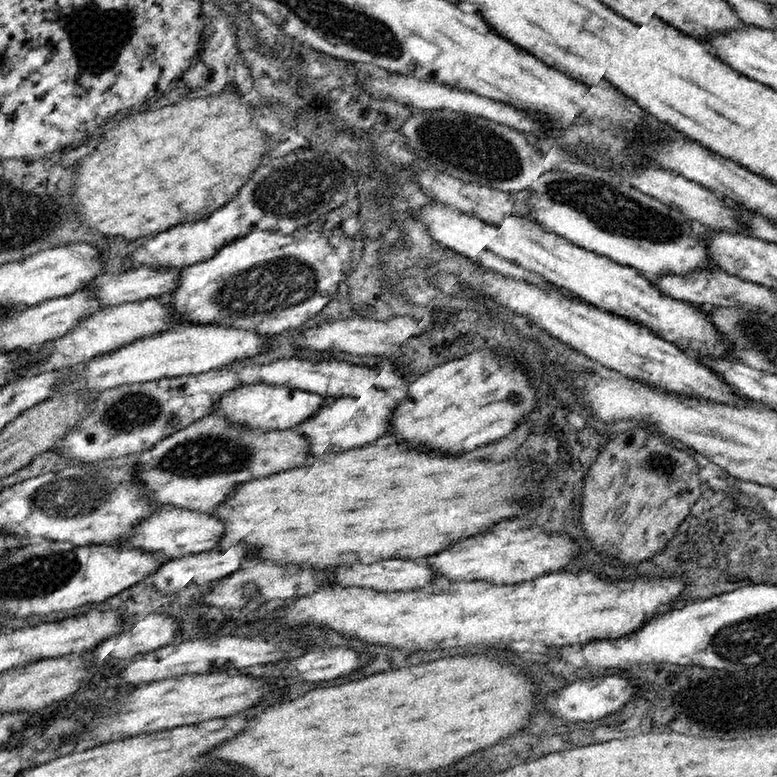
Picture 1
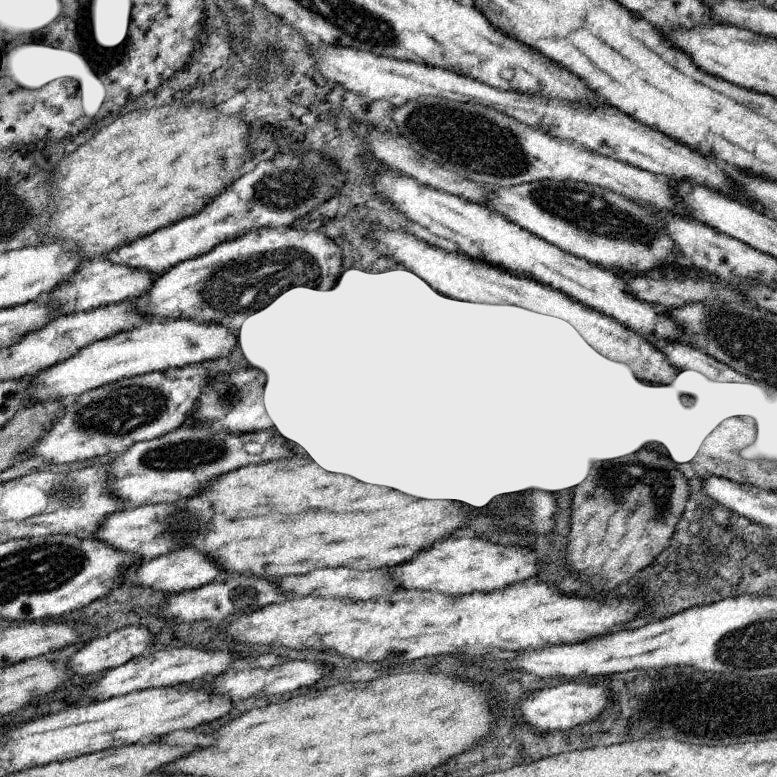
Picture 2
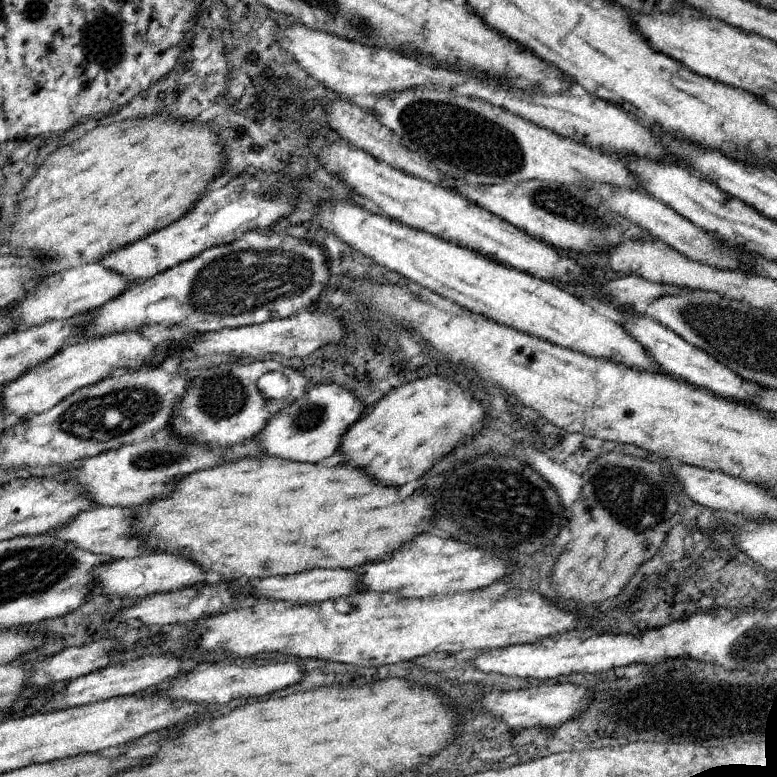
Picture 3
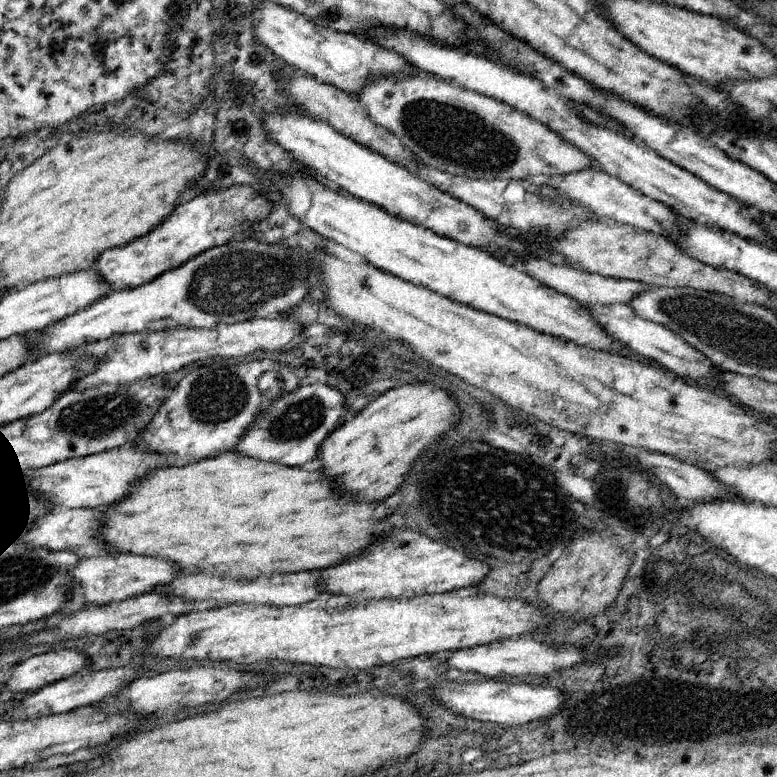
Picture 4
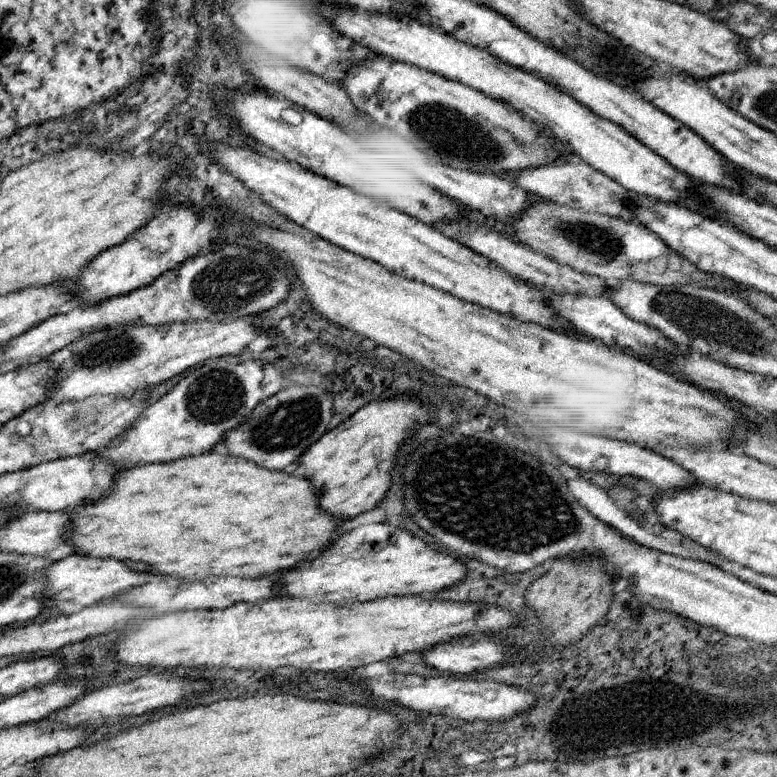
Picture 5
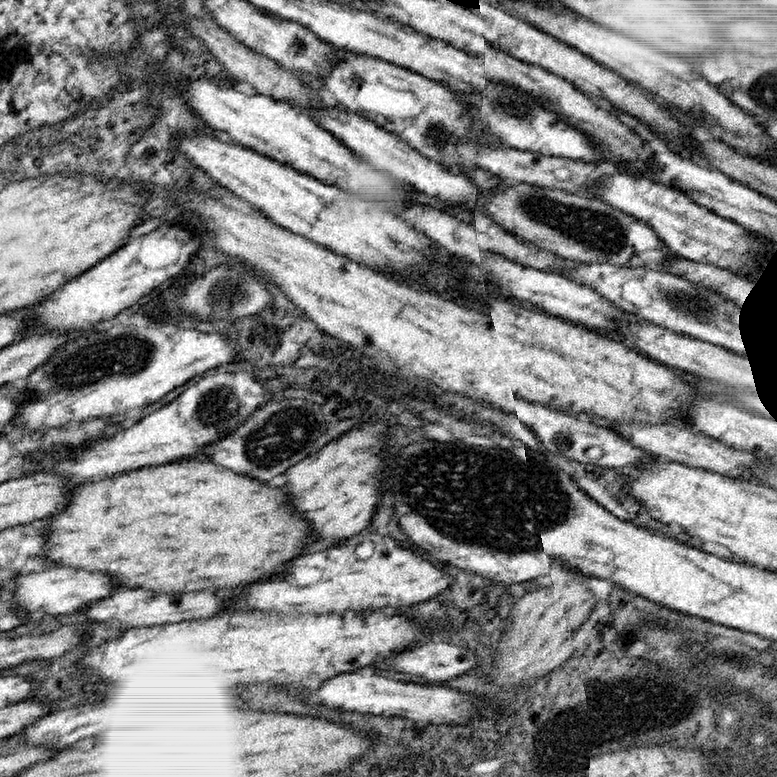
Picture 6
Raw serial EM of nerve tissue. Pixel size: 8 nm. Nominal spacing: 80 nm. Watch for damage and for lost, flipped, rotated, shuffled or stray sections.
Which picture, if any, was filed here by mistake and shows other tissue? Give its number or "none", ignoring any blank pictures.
none

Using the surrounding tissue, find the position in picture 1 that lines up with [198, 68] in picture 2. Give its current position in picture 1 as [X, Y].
[192, 75]

